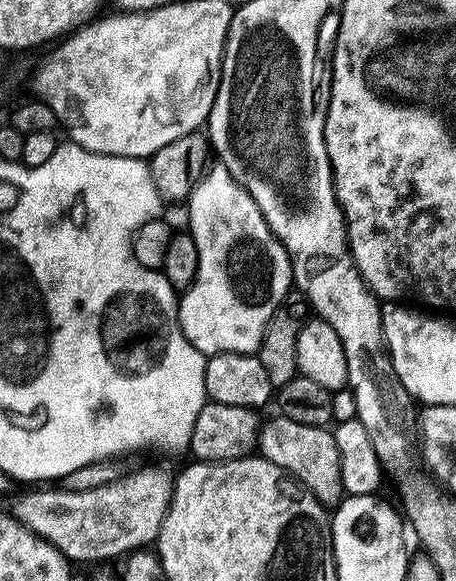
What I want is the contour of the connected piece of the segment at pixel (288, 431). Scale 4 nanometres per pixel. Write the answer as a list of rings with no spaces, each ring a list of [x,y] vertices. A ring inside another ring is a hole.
[[[276,415],[274,419],[268,424],[266,421],[259,432],[257,448],[263,459],[283,469],[308,492],[312,492],[320,504],[338,505],[344,499],[345,493],[341,478],[341,458],[334,435],[327,428],[301,426],[301,422],[293,422],[284,416]]]

